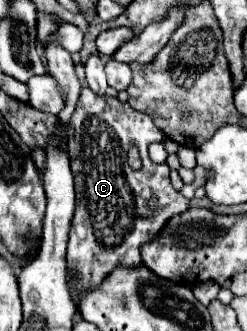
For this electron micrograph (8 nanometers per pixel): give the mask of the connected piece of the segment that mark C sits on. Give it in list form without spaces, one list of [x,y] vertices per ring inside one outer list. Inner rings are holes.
[[[82,88],[76,112],[72,116],[72,124],[68,128],[68,152],[76,182],[76,210],[68,240],[68,274],[76,274],[84,286],[98,284],[100,280],[104,280],[108,270],[112,270],[116,264],[142,264],[140,244],[152,240],[156,232],[160,232],[164,220],[172,218],[172,214],[188,210],[190,202],[172,188],[168,164],[154,164],[148,158],[148,146],[152,142],[162,140],[164,134],[154,126],[152,118],[144,112],[134,110],[128,102],[120,102],[114,96],[98,96],[90,88]],[[130,146],[136,146],[140,152],[140,170],[132,170],[128,164]]]

